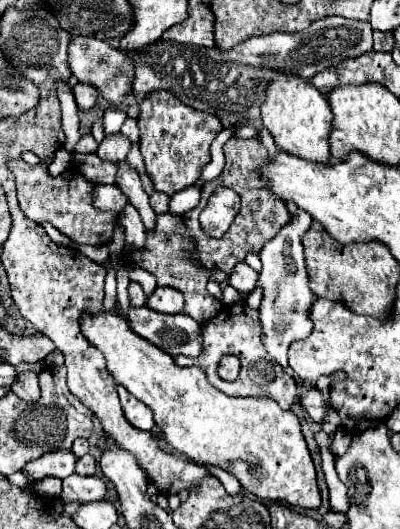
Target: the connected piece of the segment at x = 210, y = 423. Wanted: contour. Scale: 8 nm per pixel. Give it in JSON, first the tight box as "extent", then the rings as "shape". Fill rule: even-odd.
{"extent":[81,306,321,508],"shape":[[[117,306],[107,312],[101,308],[101,312],[97,314],[83,312],[81,332],[97,350],[103,352],[107,370],[115,378],[115,382],[125,386],[135,398],[139,398],[153,410],[155,424],[161,428],[167,444],[181,452],[185,458],[199,466],[219,466],[221,470],[233,474],[241,482],[241,486],[259,500],[283,502],[299,508],[319,508],[321,496],[315,480],[313,460],[301,434],[299,418],[291,410],[281,410],[279,404],[271,398],[235,398],[223,394],[209,384],[201,368],[181,368],[175,364],[171,354],[155,348],[155,344],[151,344],[149,340],[135,336],[135,332],[131,332],[131,326],[127,324],[127,316],[119,314]]]}

